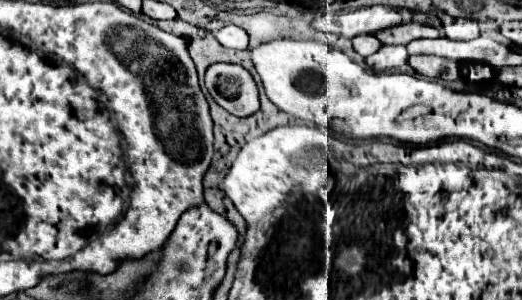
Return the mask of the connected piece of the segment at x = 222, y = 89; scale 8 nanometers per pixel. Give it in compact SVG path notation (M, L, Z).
M211 64L205 72L205 86L211 98L233 116L245 118L259 110L257 84L239 64Z

